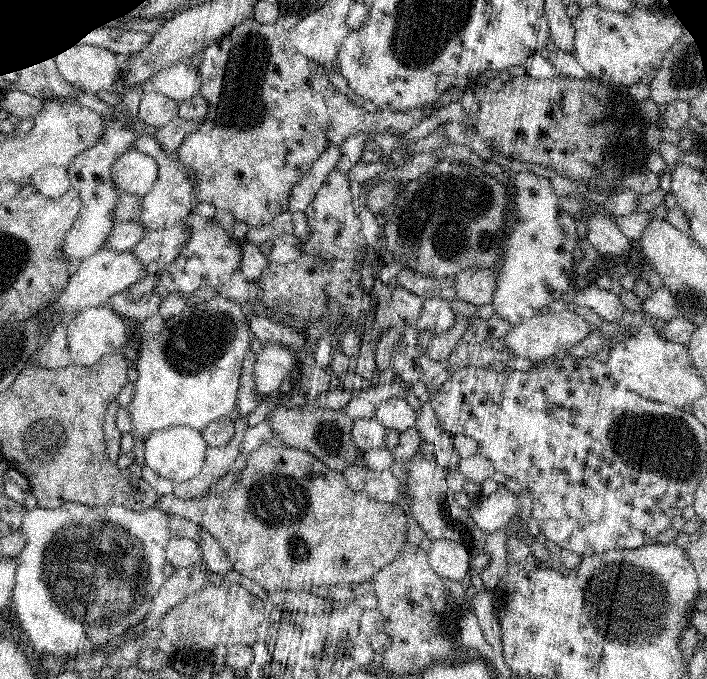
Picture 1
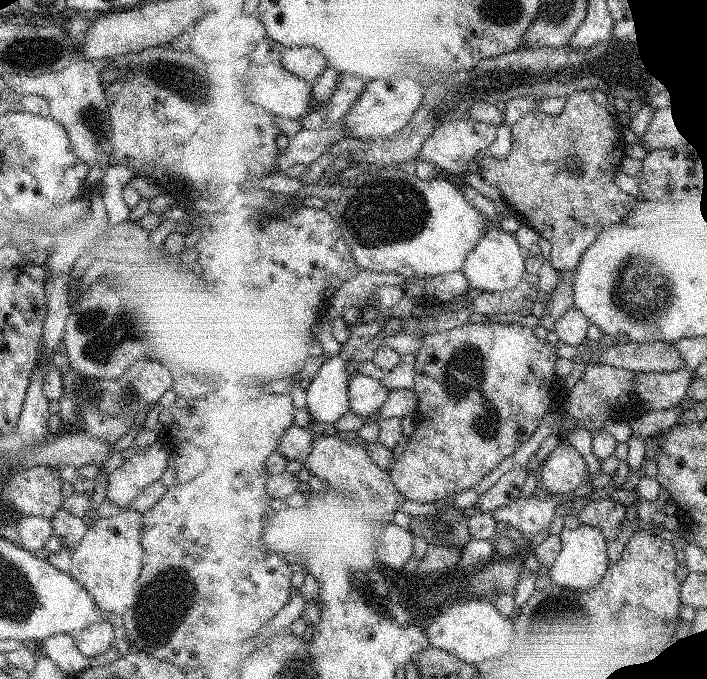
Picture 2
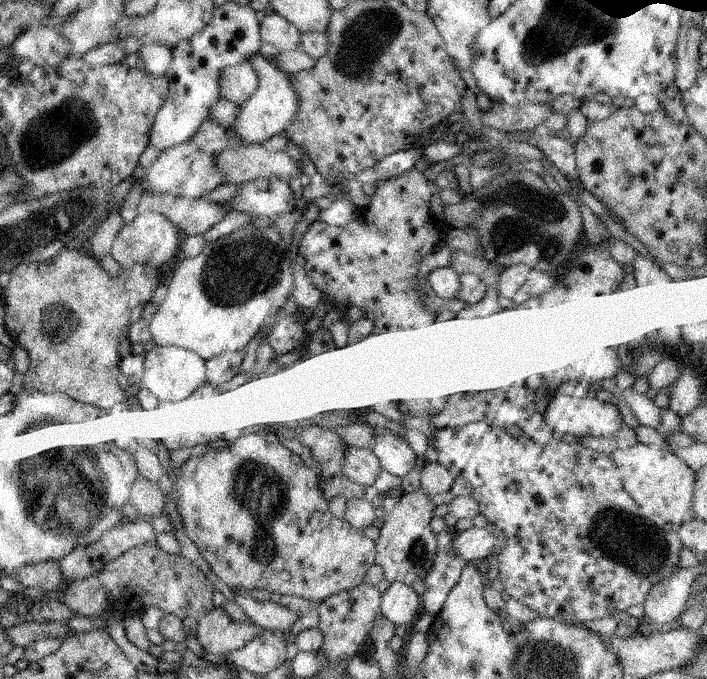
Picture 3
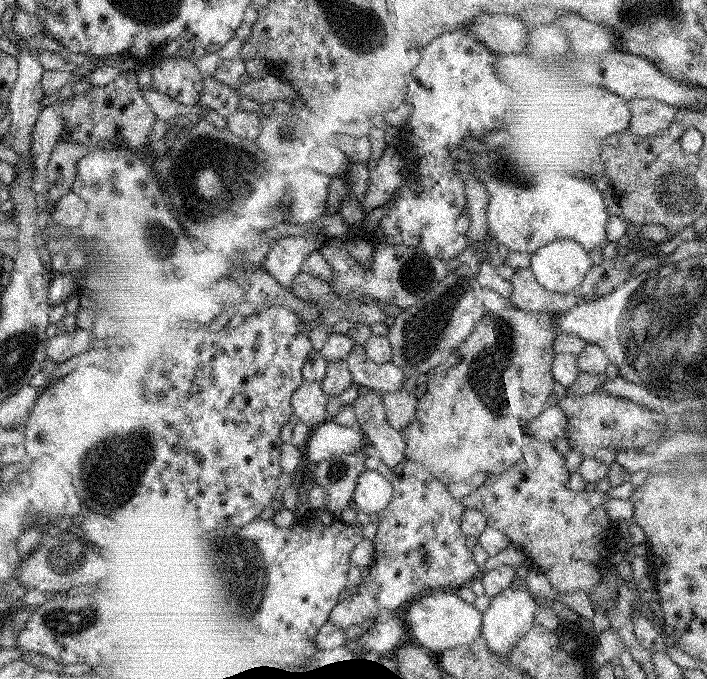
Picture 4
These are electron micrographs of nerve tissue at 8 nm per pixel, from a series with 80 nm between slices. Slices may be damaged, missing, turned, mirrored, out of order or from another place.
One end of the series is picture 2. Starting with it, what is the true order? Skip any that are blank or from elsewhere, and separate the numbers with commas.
2, 3, 1, 4

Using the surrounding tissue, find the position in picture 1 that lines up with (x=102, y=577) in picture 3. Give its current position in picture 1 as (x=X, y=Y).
(x=162, y=637)

